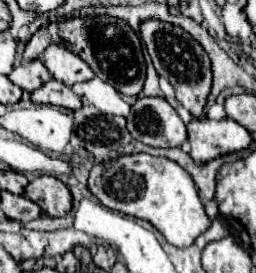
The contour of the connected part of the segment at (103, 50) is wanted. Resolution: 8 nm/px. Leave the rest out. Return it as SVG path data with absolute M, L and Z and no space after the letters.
M92 16L92 18L72 18L66 22L42 26L26 44L24 60L36 60L52 42L64 44L70 52L78 54L94 70L94 74L100 80L112 84L120 94L138 96L142 92L142 86L146 80L146 62L142 54L142 42L134 30L130 40L130 26L124 20L118 20L112 16Z

